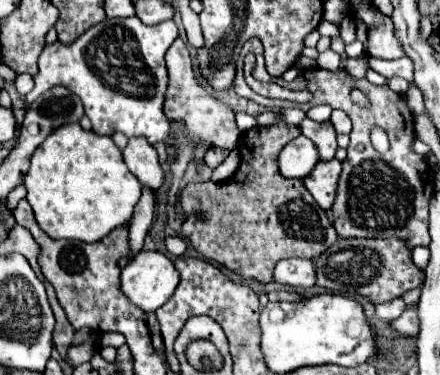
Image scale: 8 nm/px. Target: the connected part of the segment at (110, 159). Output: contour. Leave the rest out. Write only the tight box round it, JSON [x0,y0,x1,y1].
[24,123,142,243]

